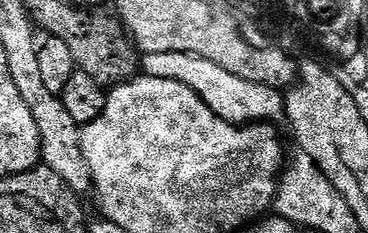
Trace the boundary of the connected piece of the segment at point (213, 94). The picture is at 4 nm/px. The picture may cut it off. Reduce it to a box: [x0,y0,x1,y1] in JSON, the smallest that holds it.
[142,52,285,126]

